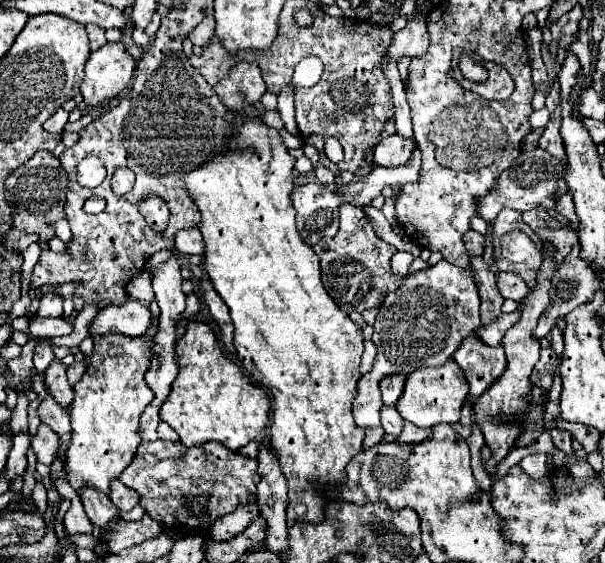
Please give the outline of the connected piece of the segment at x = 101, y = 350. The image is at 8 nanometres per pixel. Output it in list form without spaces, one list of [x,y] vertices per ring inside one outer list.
[[[106,334],[94,336],[94,352],[88,358],[84,376],[74,386],[74,402],[70,406],[70,424],[72,424],[72,444],[66,452],[66,476],[70,486],[96,486],[96,490],[104,490],[108,494],[108,486],[118,478],[120,470],[124,470],[134,454],[138,444],[142,442],[138,436],[138,422],[142,410],[152,402],[154,392],[144,382],[146,372],[152,366],[154,358],[154,340],[146,336],[124,336],[124,334]]]

